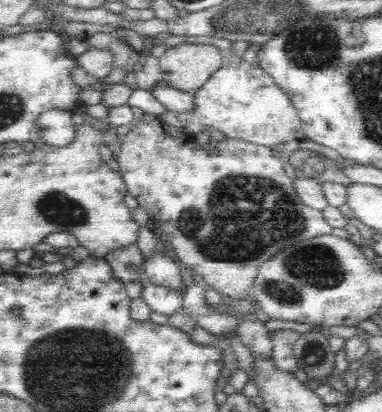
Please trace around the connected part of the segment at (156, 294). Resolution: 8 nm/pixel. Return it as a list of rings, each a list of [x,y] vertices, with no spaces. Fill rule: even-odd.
[[[148,283],[144,286],[140,298],[151,308],[151,311],[158,311],[163,315],[173,315],[178,310],[182,310],[186,286],[183,289],[171,289]]]

